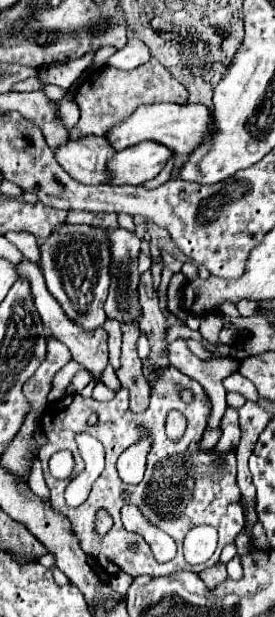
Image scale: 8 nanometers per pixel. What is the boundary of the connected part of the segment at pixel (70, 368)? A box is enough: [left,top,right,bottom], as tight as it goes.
[47,360,84,402]

